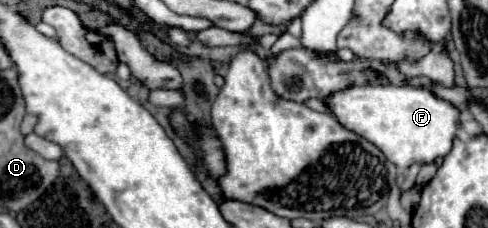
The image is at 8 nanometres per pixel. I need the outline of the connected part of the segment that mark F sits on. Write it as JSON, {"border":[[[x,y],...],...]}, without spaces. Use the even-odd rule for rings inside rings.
{"border":[[[357,85],[327,97],[327,105],[347,129],[379,147],[401,171],[413,163],[433,163],[437,157],[445,157],[457,137],[461,115],[461,109],[429,89],[395,85]]]}

